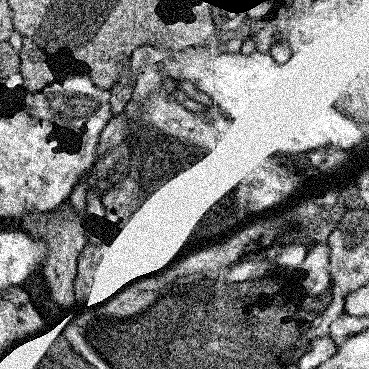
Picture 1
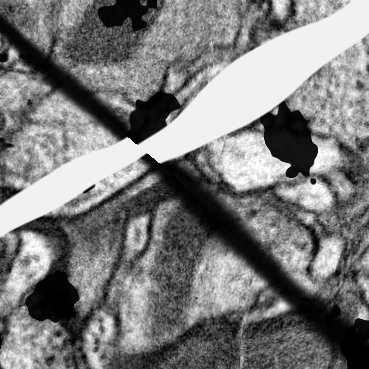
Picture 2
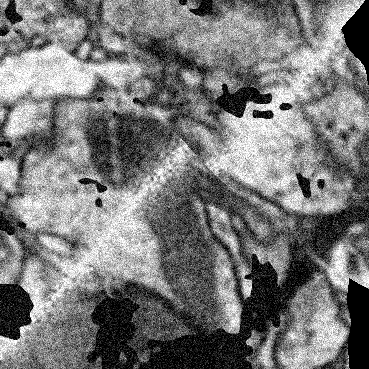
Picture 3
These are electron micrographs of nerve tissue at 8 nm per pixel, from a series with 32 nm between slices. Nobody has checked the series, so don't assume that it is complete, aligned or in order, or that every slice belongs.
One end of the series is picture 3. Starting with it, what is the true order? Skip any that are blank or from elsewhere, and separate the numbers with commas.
3, 2, 1

